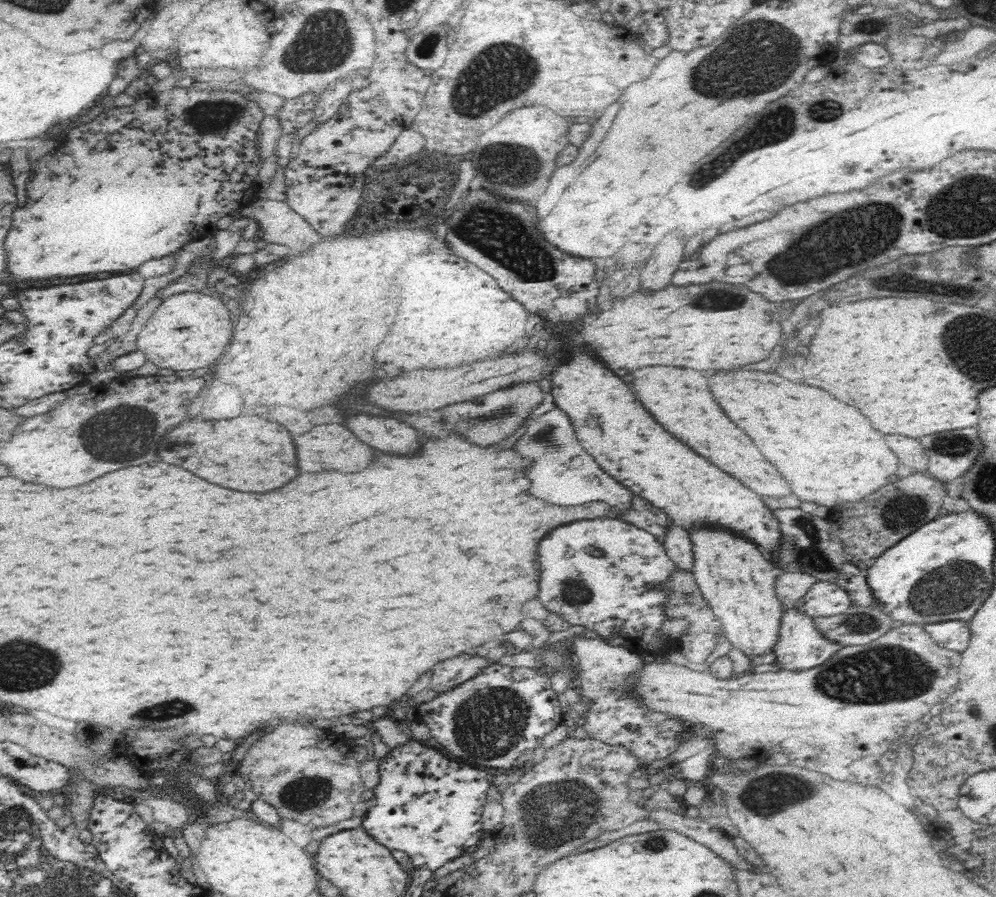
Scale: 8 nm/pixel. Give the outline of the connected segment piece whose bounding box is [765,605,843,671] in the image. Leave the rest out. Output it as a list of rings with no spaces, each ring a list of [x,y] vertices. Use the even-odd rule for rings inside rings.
[[[798,605],[783,609],[780,626],[780,638],[776,642],[773,656],[769,659],[766,667],[776,669],[788,669],[793,671],[808,670],[822,664],[826,664],[828,660],[840,652],[843,647],[838,641],[830,639],[820,631],[815,623],[815,618],[808,614]]]

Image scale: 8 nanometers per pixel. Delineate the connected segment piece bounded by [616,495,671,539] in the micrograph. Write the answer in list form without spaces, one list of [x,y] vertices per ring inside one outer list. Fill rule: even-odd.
[[[638,495],[632,496],[632,508],[618,512],[616,518],[635,524],[638,528],[643,528],[661,539],[667,536],[668,528],[671,526],[668,524],[671,518],[665,512]]]

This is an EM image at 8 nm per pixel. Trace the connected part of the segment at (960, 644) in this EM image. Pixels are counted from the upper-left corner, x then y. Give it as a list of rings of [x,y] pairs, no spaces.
[[[963,620],[924,623],[920,628],[925,630],[932,637],[932,640],[936,641],[940,646],[959,653],[968,648],[972,638],[970,625]]]

